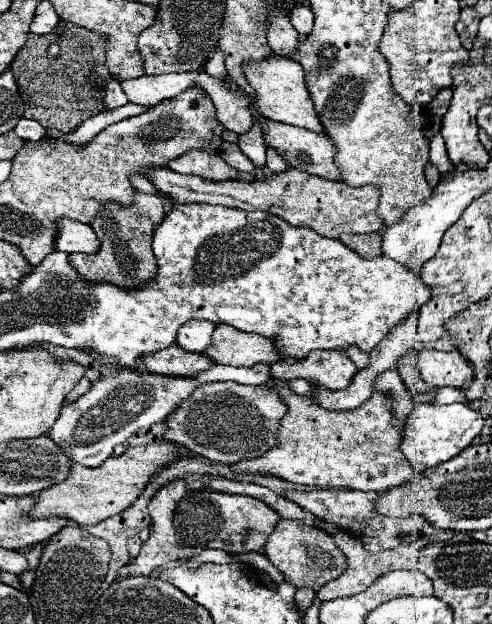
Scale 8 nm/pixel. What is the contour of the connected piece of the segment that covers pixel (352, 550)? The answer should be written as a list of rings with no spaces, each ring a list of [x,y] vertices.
[[[336,535],[334,537],[336,545],[340,547],[340,551],[346,555],[348,559],[348,567],[344,571],[344,575],[340,575],[338,579],[330,581],[328,585],[324,585],[320,591],[318,591],[318,599],[320,601],[330,601],[330,599],[336,599],[336,597],[348,597],[348,595],[356,595],[356,593],[362,593],[366,591],[380,575],[384,573],[390,573],[394,569],[414,569],[414,551],[410,545],[398,545],[394,549],[386,549],[386,551],[380,551],[380,553],[370,553],[364,549],[364,545],[352,537],[352,535]]]

